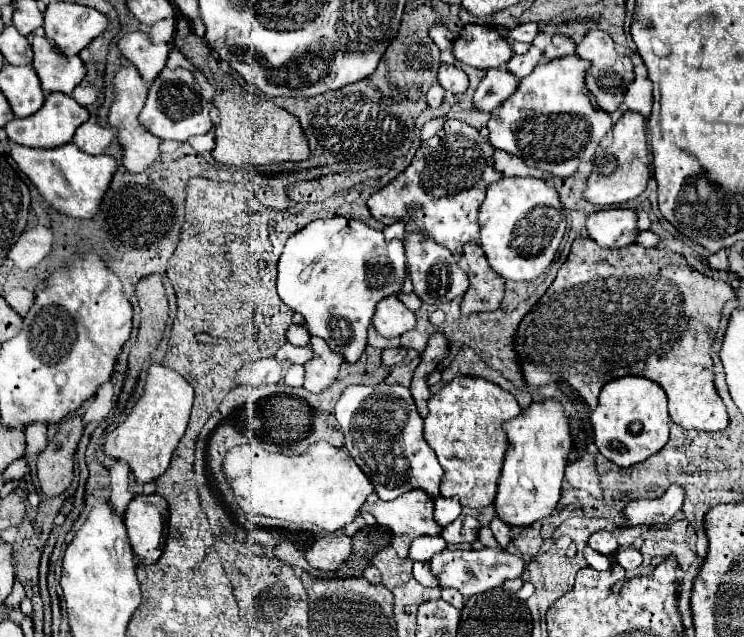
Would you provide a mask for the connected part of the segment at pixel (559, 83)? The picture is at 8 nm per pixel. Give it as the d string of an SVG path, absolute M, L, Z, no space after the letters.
M578 55L540 63L528 77L520 79L518 91L492 111L488 141L496 149L524 157L530 167L546 175L562 179L574 175L582 161L594 159L596 147L612 129L610 115L592 105L584 83L586 71L588 63Z

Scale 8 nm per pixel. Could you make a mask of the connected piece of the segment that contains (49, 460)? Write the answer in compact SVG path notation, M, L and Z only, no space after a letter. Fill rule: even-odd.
M70 417L60 423L58 433L38 455L38 479L42 495L54 497L68 489L74 477L74 453L80 437L84 435L84 419Z

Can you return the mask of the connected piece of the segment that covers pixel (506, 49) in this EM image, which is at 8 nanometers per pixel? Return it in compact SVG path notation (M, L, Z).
M474 23L462 29L462 35L454 41L452 53L460 63L478 69L492 69L508 63L512 47L498 29Z

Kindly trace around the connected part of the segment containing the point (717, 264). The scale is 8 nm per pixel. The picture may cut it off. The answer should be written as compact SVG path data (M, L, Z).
M720 249L718 253L710 255L708 263L710 263L710 267L712 267L714 271L724 271L724 269L728 267L728 257L726 257L726 251L724 251L724 249Z

